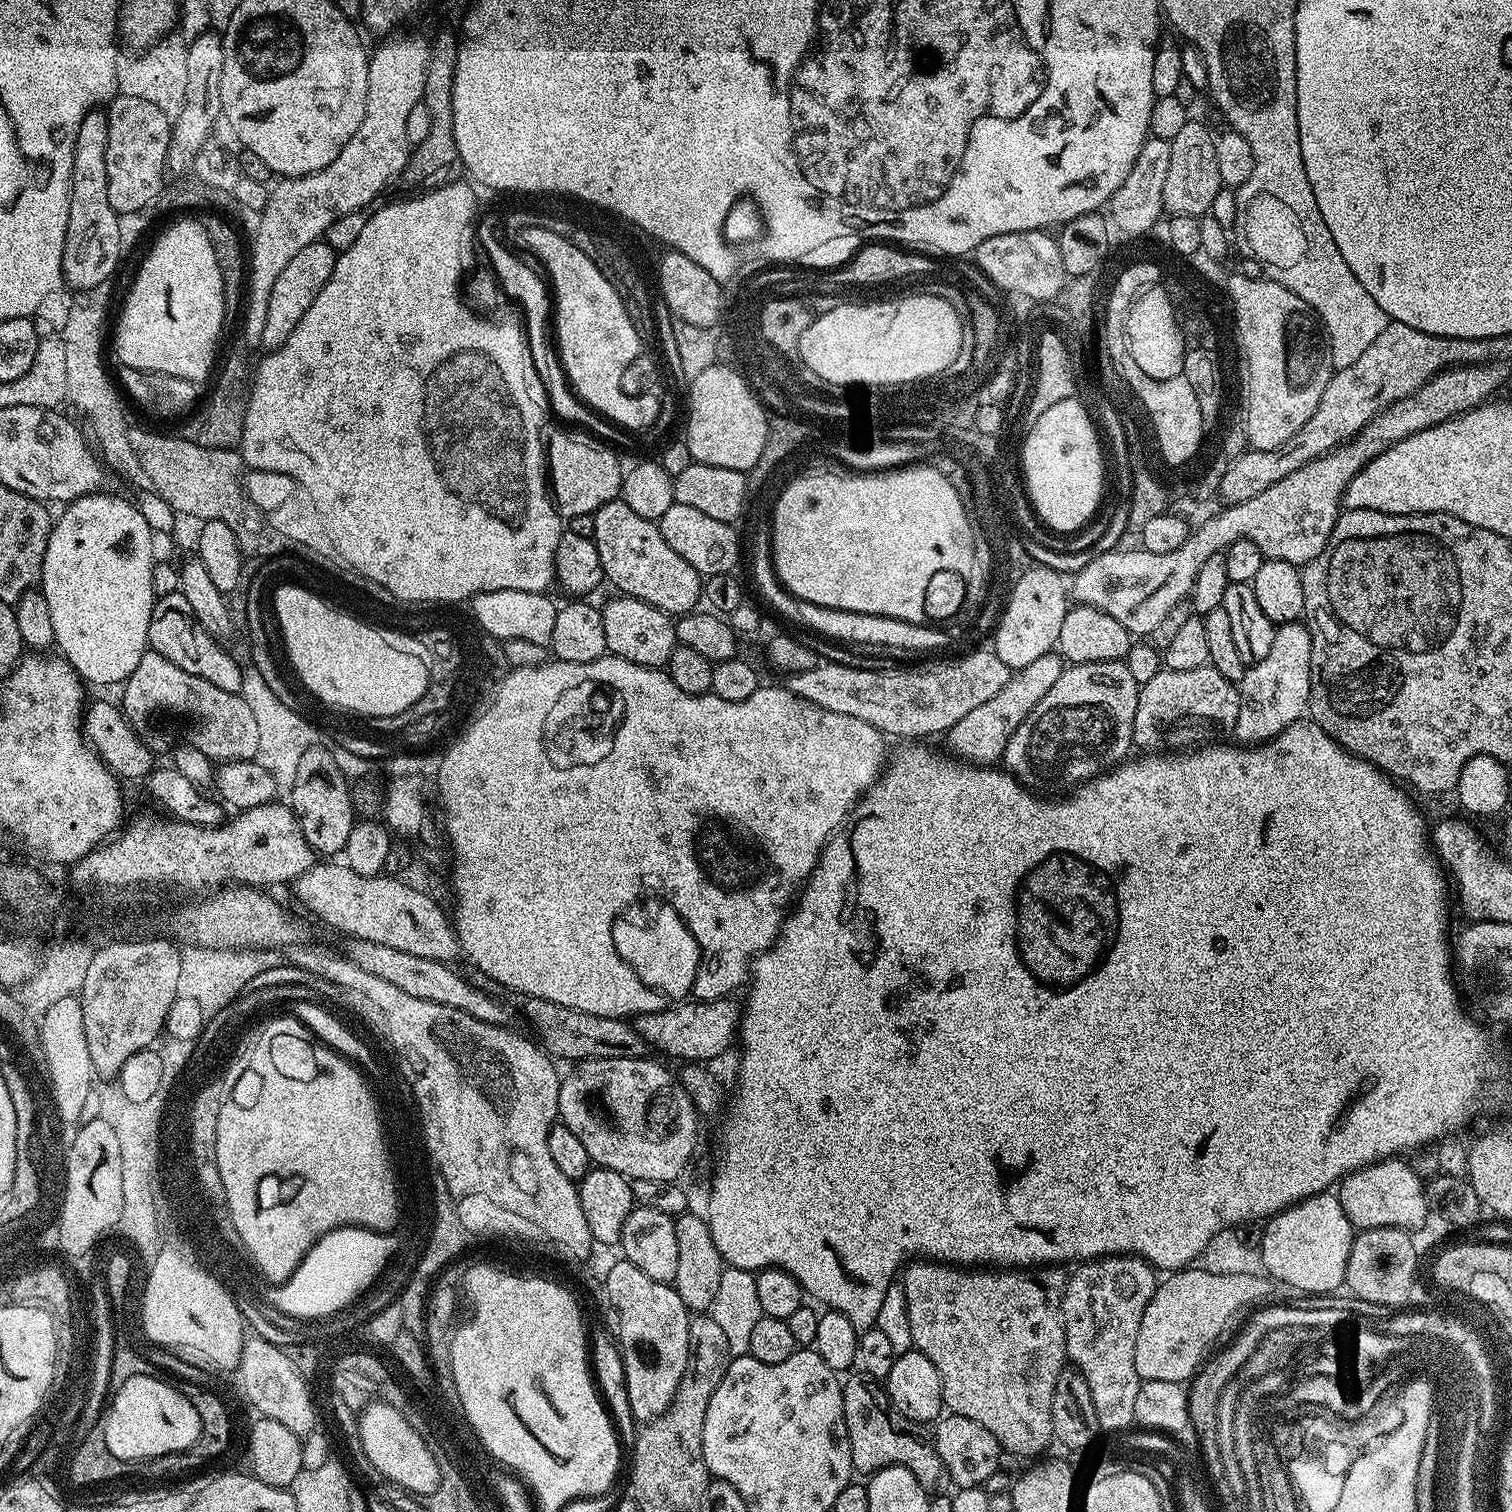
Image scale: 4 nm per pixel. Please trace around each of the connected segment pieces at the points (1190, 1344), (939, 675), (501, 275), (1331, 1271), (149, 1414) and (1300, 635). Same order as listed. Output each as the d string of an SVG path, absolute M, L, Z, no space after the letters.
M1189 1266L1165 1275L1168 1277L1165 1280L1163 1277L1157 1283L1156 1293L1152 1295L1142 1314L1142 1322L1138 1326L1138 1338L1134 1342L1134 1370L1138 1370L1141 1381L1153 1380L1154 1382L1174 1382L1175 1384L1191 1381L1192 1377L1199 1372L1200 1365L1213 1351L1212 1343L1231 1326L1232 1319L1239 1312L1247 1313L1253 1306L1263 1305L1268 1300L1266 1298L1269 1281L1263 1275L1256 1272L1220 1274L1209 1271L1204 1266L1196 1267Z
M970 653L961 655L958 660L932 660L929 664L920 664L917 668L896 666L893 672L875 672L872 668L851 668L848 664L817 663L814 670L793 672L787 677L786 686L798 698L806 698L806 702L814 702L822 710L834 710L834 714L850 714L850 718L862 718L862 722L870 722L883 732L885 737L912 736L908 738L928 738L947 733L954 722L966 718L970 710L982 706L982 702L990 702L1002 686L1014 675L1013 669L1002 662L994 654Z
M484 228L484 240L479 244L479 247L482 252L488 255L488 260L492 263L490 265L491 271L499 281L499 287L502 289L503 295L505 297L508 295L524 311L522 327L526 333L526 343L530 346L534 366L542 378L545 390L548 391L548 402L551 411L555 415L557 412L564 420L573 420L576 424L586 423L585 425L587 425L589 423L587 414L589 415L589 413L582 407L581 401L570 387L568 377L559 359L554 355L554 348L550 343L550 321L554 316L554 300L550 295L549 285L545 283L542 276L534 274L530 267L524 265L519 255L515 251L512 253L508 249L509 245L503 239L498 244L496 244L497 241L492 240L492 232L488 232L488 228Z
M1319 1192L1282 1209L1263 1225L1258 1260L1273 1281L1281 1280L1300 1292L1332 1294L1345 1287L1344 1275L1353 1239L1354 1229L1350 1218L1346 1218L1346 1210L1342 1210L1339 1195Z
M156 1376L130 1378L130 1382L126 1382L123 1394L118 1398L111 1397L102 1420L108 1428L105 1442L110 1454L146 1454L149 1458L156 1458L166 1455L168 1448L191 1449L194 1438L199 1435L199 1411L180 1393L179 1387L171 1388L166 1381L160 1379Z
M1300 622L1279 625L1266 658L1262 658L1262 662L1245 667L1244 676L1240 679L1238 687L1241 701L1234 736L1240 739L1237 741L1241 745L1267 744L1269 740L1275 740L1278 734L1282 734L1286 726L1290 726L1296 720L1305 719L1310 698L1310 634L1307 627Z

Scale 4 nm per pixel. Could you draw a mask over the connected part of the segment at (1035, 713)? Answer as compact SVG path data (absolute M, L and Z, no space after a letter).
M1124 660L1086 662L1065 667L1058 682L1050 686L1046 698L1042 698L1042 702L1030 710L1026 722L1014 730L1002 757L1003 767L1025 788L1040 794L1060 794L1111 772L1131 753L1128 751L1133 751L1134 710L1138 710L1139 693L1140 685L1136 684Z

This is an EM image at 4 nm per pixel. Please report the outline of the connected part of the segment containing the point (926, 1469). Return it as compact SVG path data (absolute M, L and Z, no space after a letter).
M856 1370L847 1379L842 1384L842 1410L846 1418L846 1434L850 1438L853 1469L857 1473L871 1474L902 1464L906 1470L910 1470L910 1474L914 1474L914 1478L918 1478L922 1490L926 1490L929 1497L937 1498L947 1488L951 1489L952 1479L942 1458L938 1458L929 1429L903 1416L890 1402L885 1385L873 1376Z

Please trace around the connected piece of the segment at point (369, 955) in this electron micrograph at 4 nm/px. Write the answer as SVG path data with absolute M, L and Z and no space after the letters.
M352 940L349 943L347 959L352 960L366 974L374 974L374 978L383 978L398 990L406 990L410 998L426 998L426 1002L438 1002L442 1006L454 1006L454 1010L462 1010L474 1018L478 1018L487 1024L501 1026L511 1025L512 1008L503 1004L490 992L484 992L472 985L471 979L459 976L452 969L451 963L443 960L431 960L430 958L418 958L418 954L406 954L406 950L394 950L394 946L378 946L374 942L365 940Z

